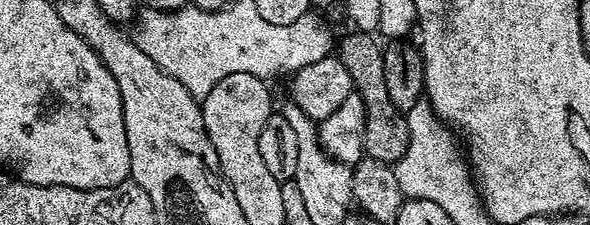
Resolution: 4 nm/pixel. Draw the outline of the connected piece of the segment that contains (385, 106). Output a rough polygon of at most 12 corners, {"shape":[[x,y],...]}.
{"shape":[[350,30],[336,52],[366,108],[365,155],[408,150],[406,114],[384,84],[383,45]]}

